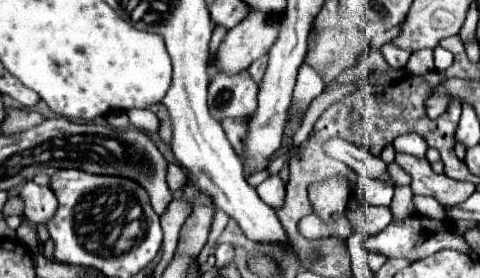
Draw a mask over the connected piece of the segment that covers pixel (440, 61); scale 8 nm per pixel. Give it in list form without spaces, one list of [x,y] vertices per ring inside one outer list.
[[[438,46],[438,48],[434,48],[434,66],[438,71],[446,70],[449,66],[452,65],[454,60],[454,55],[442,48],[442,46]]]

